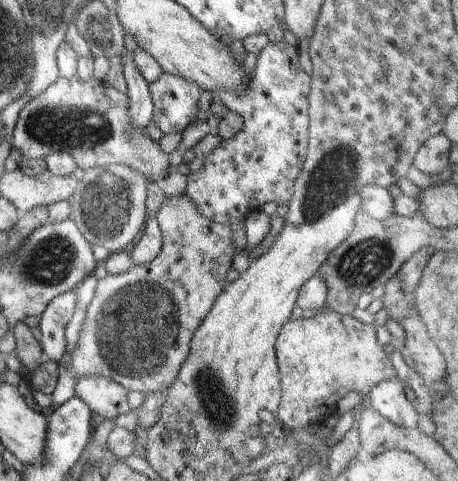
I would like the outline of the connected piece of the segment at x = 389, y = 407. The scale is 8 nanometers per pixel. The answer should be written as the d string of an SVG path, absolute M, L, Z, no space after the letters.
M397 376L391 380L383 380L371 389L366 402L393 424L413 428L417 426L418 411L405 397L404 387L405 384Z

